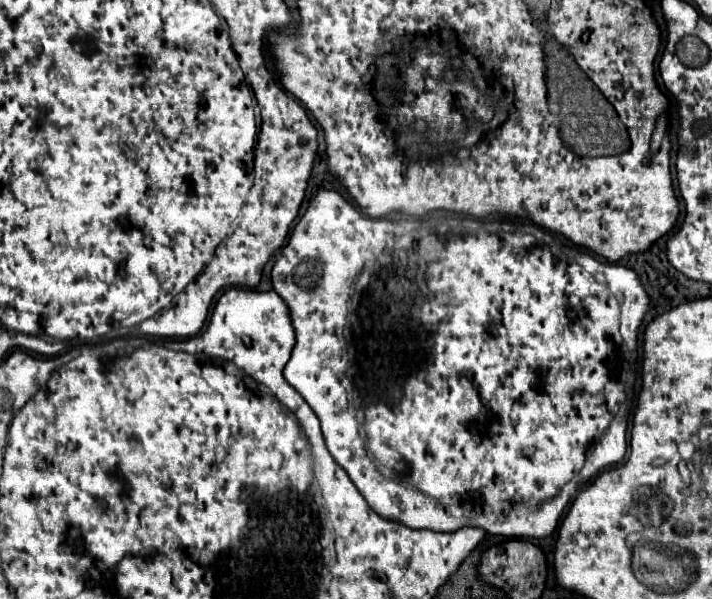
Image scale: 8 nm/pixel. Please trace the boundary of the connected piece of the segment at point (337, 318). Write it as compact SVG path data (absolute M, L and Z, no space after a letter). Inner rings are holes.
M323 189L323 191L319 191L319 193L311 199L305 215L303 215L303 217L299 219L299 223L293 227L293 233L291 233L287 245L281 249L281 253L279 253L279 257L275 259L275 265L273 265L273 269L271 269L273 289L275 289L275 291L283 297L283 301L287 303L289 315L291 315L291 321L293 321L293 327L295 327L295 337L297 337L297 343L295 343L295 347L293 347L293 355L291 355L289 363L285 365L285 379L287 379L287 383L301 393L301 397L309 403L309 407L311 407L311 409L315 411L315 415L319 417L329 453L333 455L335 463L345 469L345 473L351 477L351 481L357 485L357 489L365 495L365 501L369 503L369 507L371 507L375 513L385 515L389 521L403 523L403 525L407 525L407 527L411 527L411 529L431 529L431 531L451 533L451 531L457 531L457 529L461 529L461 527L481 527L481 529L485 529L485 531L491 533L491 535L537 537L537 539L539 539L539 537L549 537L549 535L555 531L555 527L559 525L559 519L561 519L561 515L563 515L563 511L565 511L565 507L567 507L567 503L569 503L569 499L571 499L571 495L569 495L569 497L567 497L567 495L561 495L561 491L563 491L563 487L583 469L583 463L587 463L587 459L591 457L591 459L593 459L591 471L597 473L597 471L603 471L603 469L607 469L607 467L613 467L613 463L617 461L617 455L615 455L615 453L625 455L625 449L627 449L627 441L625 441L625 429L627 429L625 411L619 411L619 407L621 407L621 405L625 403L625 399L627 399L627 397L625 397L623 373L627 373L629 363L631 363L631 359L633 359L633 353L637 353L637 347L639 347L639 345L637 345L637 331L639 331L639 325L641 325L645 313L649 311L649 295L645 293L645 289L643 289L643 285L641 285L641 281L639 281L639 277L637 277L637 273L635 273L633 269L627 269L627 267L621 267L621 265L613 265L613 263L603 263L603 265L601 265L601 263L597 263L593 257L589 257L587 253L583 253L583 257L579 259L579 263L591 273L591 275L587 275L587 271L583 271L583 267L571 265L571 263L575 261L575 247L573 247L573 243L571 243L567 237L557 235L557 233L551 233L551 231L547 231L547 229L543 229L543 227L537 227L537 225L519 223L519 221L506 221L511 219L512 218L507 219L506 217L503 218L493 215L486 218L486 220L502 220L503 223L501 223L501 221L491 221L491 223L489 223L489 221L485 221L485 219L479 220L469 215L464 217L463 214L453 213L453 211L438 211L420 220L412 220L412 222L402 220L400 220L400 222L388 222L385 219L365 217L365 215L363 215L357 207L349 203L339 191L335 191L335 189ZM413 277L425 277L425 279L427 279L427 281L425 281L425 287L423 287L423 295L425 295L425 299L429 301L429 303L423 301L421 307L415 309L415 311L413 311ZM599 281L605 281L605 283L609 285L609 291L617 297L619 303L615 303L615 299L611 299L611 295L607 295L607 287L603 287L603 283L599 283ZM354 392L355 395L359 395L359 401L353 399ZM360 422L363 423L363 429L365 429L365 433L367 433L367 449L365 449L365 441L363 441L363 437L361 437ZM367 451L371 451L371 455L375 455L375 463L379 463L379 469L381 469L385 475L395 475L395 479L411 479L411 483L415 483L415 487L419 487L425 495L423 495L419 489L415 489L415 487L405 487L403 483L385 479L385 477L379 473L379 469L377 469L377 465L373 463L373 459L367 455ZM427 495L431 495L431 499L435 499L437 503L431 501ZM455 499L467 499L467 503L475 503L475 511L491 511L491 513L455 513L455 515L453 515L453 513L449 513L451 507L447 507L447 503L455 503Z

